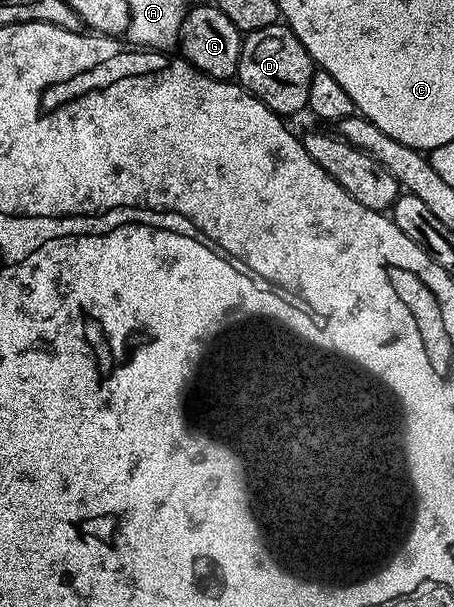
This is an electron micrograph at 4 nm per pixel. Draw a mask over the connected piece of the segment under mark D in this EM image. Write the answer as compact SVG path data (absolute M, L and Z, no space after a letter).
M278 22L248 33L241 41L236 79L245 91L282 118L305 112L309 106L311 78L315 71L313 59L299 42L297 35L284 23Z

